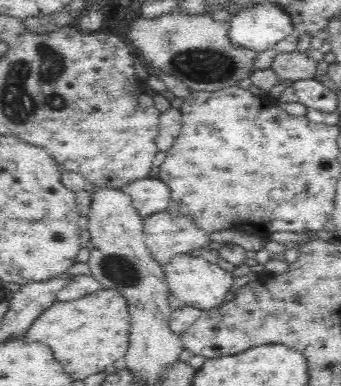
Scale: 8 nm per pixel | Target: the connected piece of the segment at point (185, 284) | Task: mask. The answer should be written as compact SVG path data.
M178 253L170 260L170 263L162 266L162 269L166 274L166 283L170 293L184 305L197 307L203 313L214 307L221 307L226 293L232 287L232 272L220 268L217 263L208 262L201 256L191 257L188 254Z

